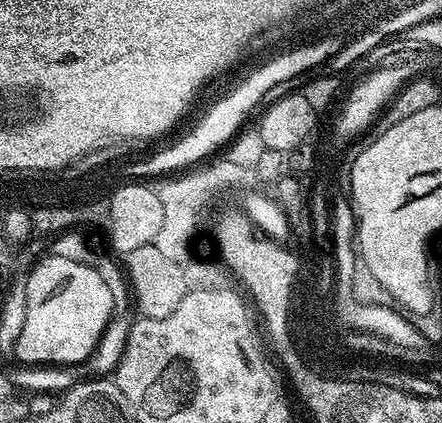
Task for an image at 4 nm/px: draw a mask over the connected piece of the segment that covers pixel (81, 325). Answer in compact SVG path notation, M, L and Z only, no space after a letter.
M46 254L46 259L34 262L33 282L26 287L26 320L19 335L16 358L25 365L79 364L97 348L101 335L109 320L114 316L111 291L104 284L104 279L93 268L76 261L67 261L64 257Z

